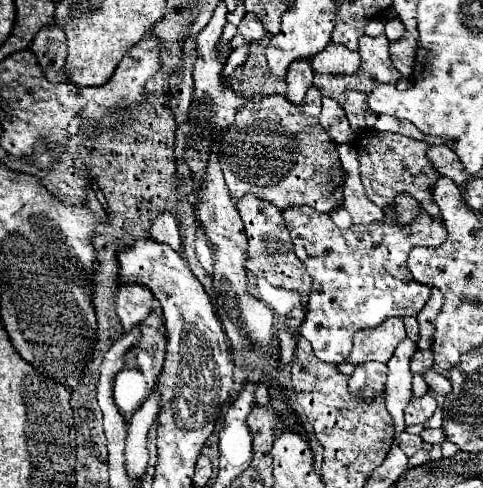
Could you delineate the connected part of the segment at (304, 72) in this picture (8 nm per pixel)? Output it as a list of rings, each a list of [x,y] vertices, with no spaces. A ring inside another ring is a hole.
[[[299,60],[297,64],[291,64],[289,66],[289,72],[287,72],[287,98],[293,106],[301,106],[303,104],[303,98],[305,98],[305,92],[311,88],[311,78],[313,78],[313,68],[311,68],[311,62],[307,60]]]

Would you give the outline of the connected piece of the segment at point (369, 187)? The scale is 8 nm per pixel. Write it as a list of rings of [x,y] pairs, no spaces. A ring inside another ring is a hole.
[[[365,130],[365,132],[359,132],[351,144],[353,144],[353,148],[357,148],[363,188],[367,192],[367,198],[373,204],[377,204],[379,208],[387,208],[393,204],[393,198],[397,194],[407,192],[423,204],[423,210],[429,216],[435,216],[441,220],[441,212],[439,212],[437,204],[433,202],[429,192],[425,192],[425,188],[429,188],[429,184],[433,184],[433,180],[437,180],[439,174],[433,172],[433,168],[429,166],[429,162],[425,158],[429,145],[424,140],[405,138],[405,136],[393,134],[393,132]]]

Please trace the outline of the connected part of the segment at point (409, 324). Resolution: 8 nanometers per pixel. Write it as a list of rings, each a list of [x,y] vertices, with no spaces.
[[[407,316],[407,318],[403,318],[403,322],[405,322],[407,338],[411,338],[413,342],[417,342],[417,340],[419,340],[419,322],[417,322],[417,318]]]

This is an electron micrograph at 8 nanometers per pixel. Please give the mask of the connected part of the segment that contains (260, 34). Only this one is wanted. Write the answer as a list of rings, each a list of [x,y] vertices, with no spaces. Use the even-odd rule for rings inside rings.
[[[247,12],[245,18],[241,20],[241,24],[237,26],[237,34],[233,36],[233,40],[231,40],[229,44],[231,44],[233,48],[239,48],[239,46],[243,46],[243,44],[259,42],[259,40],[263,40],[267,34],[269,34],[269,32],[267,32],[265,26],[261,24],[261,20],[259,20],[255,14]]]

